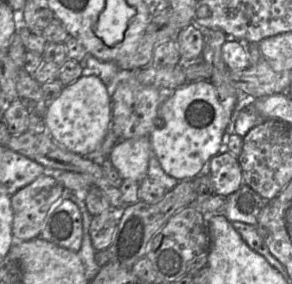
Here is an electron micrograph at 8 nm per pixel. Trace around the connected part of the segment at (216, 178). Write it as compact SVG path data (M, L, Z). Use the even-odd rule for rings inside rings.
M220 152L209 162L209 176L216 195L227 198L244 184L238 158L230 152Z

